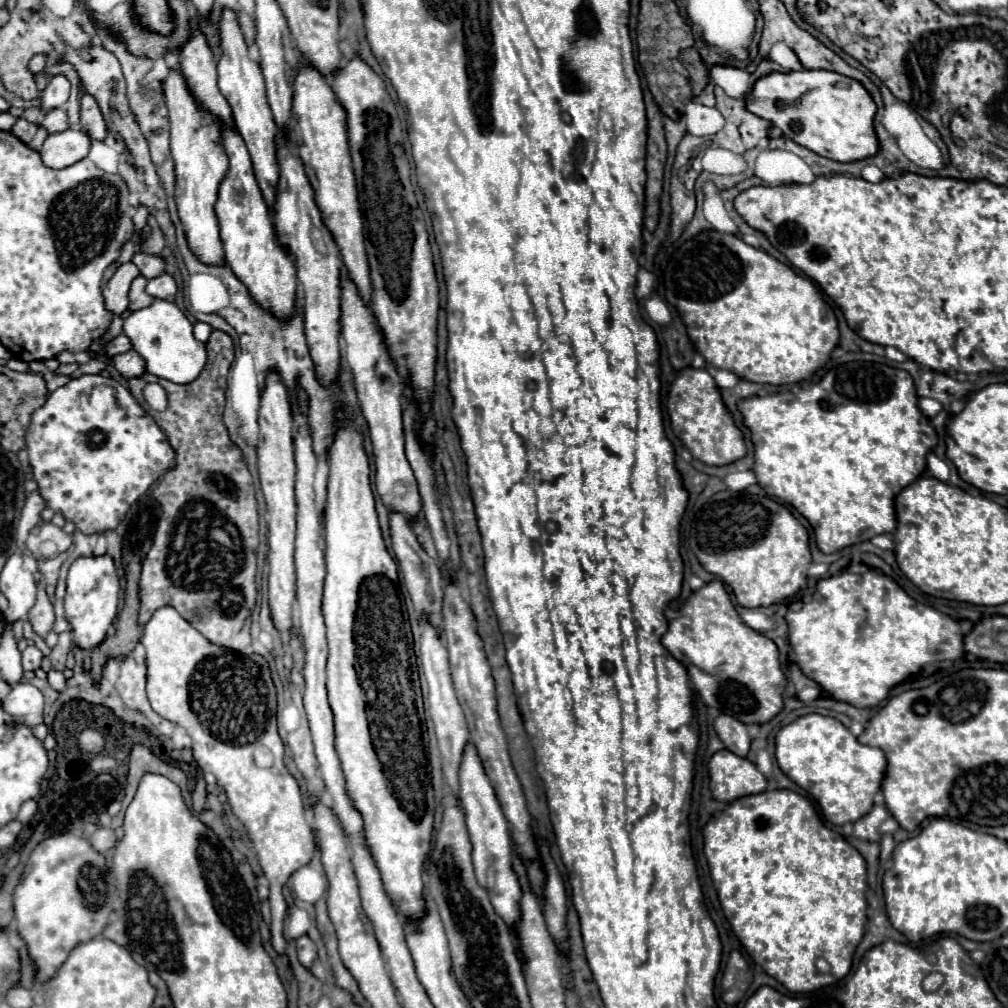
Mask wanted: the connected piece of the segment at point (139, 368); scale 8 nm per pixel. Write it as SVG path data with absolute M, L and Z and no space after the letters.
M128 350L124 354L118 354L112 358L116 370L124 376L124 378L136 378L136 376L142 376L146 370L144 370L144 360L134 352L134 350Z

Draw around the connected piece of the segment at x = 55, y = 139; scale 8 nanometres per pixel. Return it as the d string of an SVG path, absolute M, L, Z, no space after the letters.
M68 128L60 134L48 134L40 150L42 162L48 168L66 168L86 158L90 150L90 138L84 130Z

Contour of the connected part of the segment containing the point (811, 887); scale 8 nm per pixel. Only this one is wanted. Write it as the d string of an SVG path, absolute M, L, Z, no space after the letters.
M766 790L766 792L760 792L760 794L752 794L752 796L742 796L734 802L730 802L726 806L726 810L714 814L708 820L708 824L704 826L702 834L704 834L704 856L706 856L708 866L710 866L710 878L716 886L716 890L718 890L720 906L724 910L726 920L730 922L732 932L738 936L740 944L746 948L750 958L756 964L760 964L766 974L776 978L780 984L784 984L794 994L812 992L812 990L818 990L818 988L840 982L850 972L852 956L854 956L856 946L860 944L860 940L864 936L864 926L866 926L866 920L868 920L868 902L866 902L866 896L864 896L864 890L866 890L866 862L860 856L860 852L856 848L852 848L840 834L826 828L822 824L822 820L818 818L816 808L812 806L812 802L804 796L800 796L794 790Z

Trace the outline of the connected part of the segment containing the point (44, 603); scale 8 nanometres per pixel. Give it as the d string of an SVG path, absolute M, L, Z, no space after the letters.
M36 572L34 574L36 580L38 580L38 600L36 604L32 606L30 614L28 614L28 620L34 628L34 632L38 636L46 636L50 630L52 630L52 624L54 624L54 612L52 612L52 602L48 600L46 592L44 592L44 586L40 582L40 574Z

